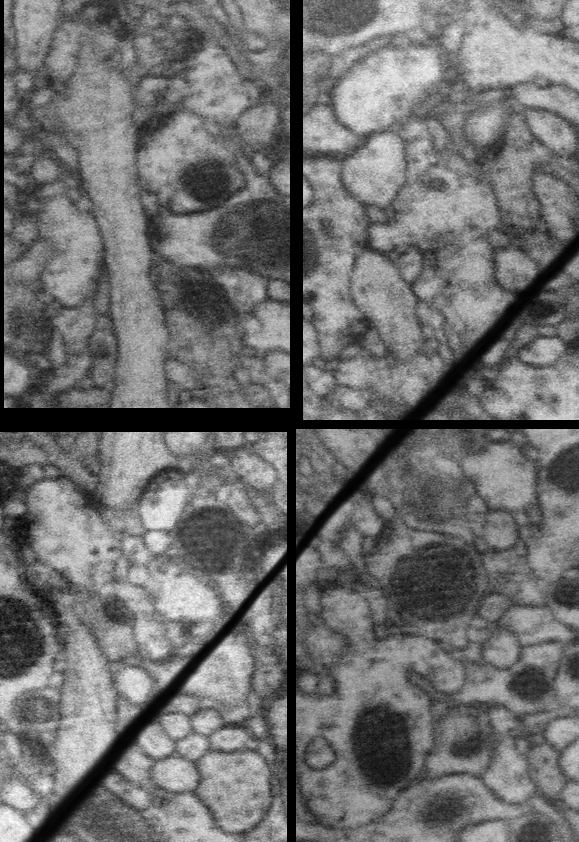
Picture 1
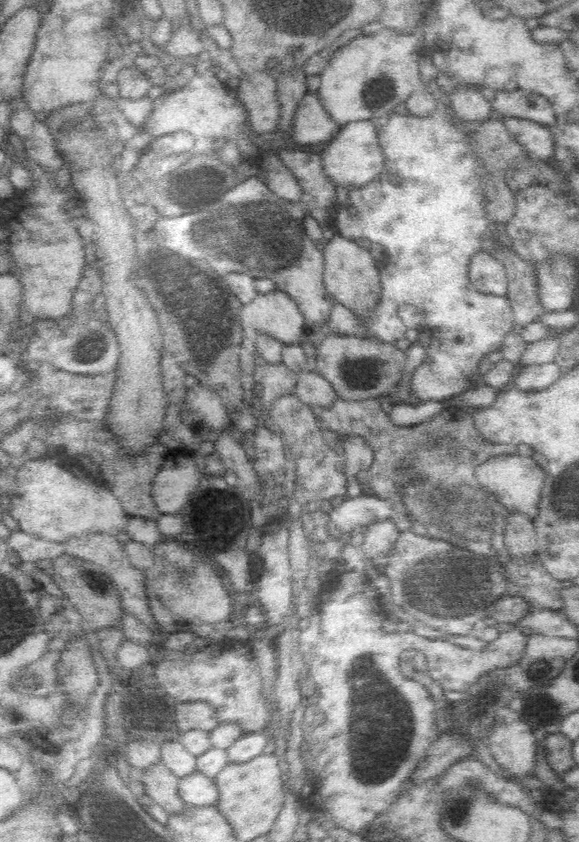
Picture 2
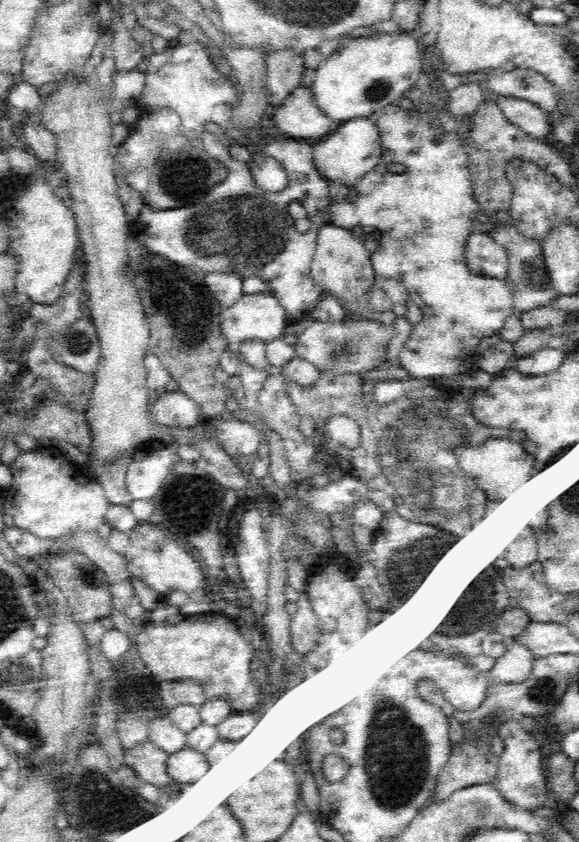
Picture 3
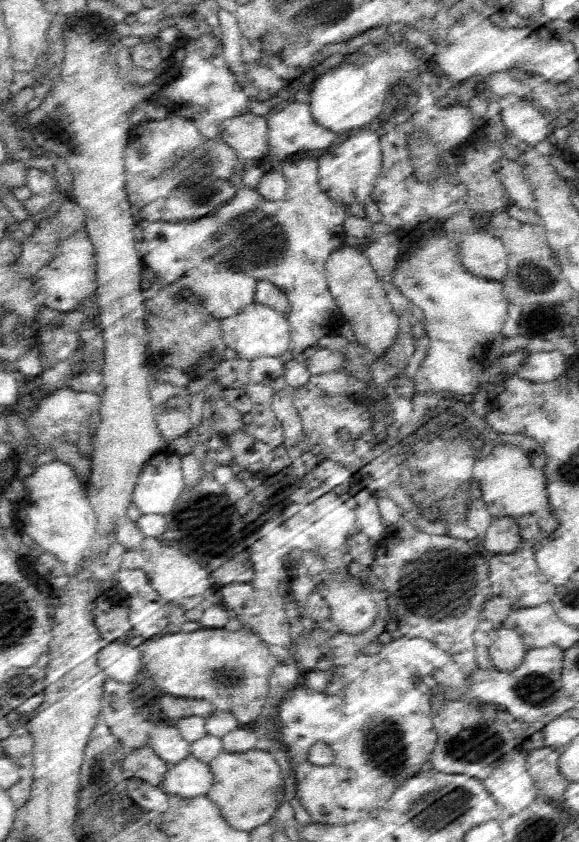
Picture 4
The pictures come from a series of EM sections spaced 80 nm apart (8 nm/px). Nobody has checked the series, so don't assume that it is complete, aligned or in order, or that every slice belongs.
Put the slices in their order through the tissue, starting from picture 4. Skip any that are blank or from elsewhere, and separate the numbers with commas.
4, 1, 3, 2

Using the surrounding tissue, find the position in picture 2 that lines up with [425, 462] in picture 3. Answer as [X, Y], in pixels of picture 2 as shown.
[439, 481]

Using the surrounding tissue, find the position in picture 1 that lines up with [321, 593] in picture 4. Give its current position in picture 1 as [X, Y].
[317, 591]

